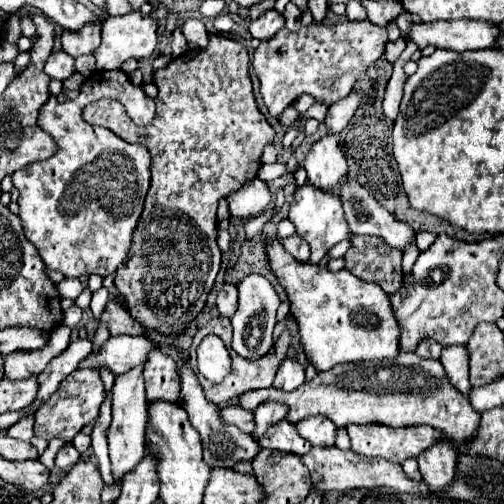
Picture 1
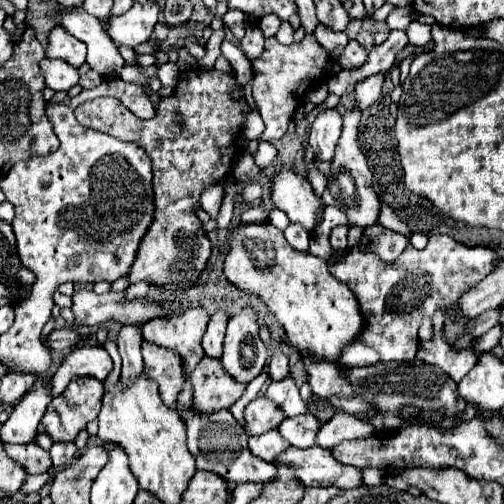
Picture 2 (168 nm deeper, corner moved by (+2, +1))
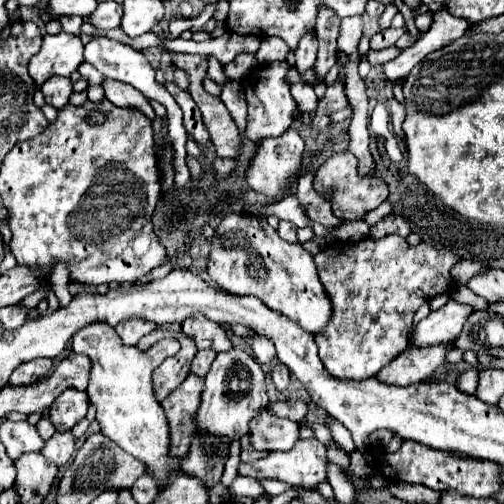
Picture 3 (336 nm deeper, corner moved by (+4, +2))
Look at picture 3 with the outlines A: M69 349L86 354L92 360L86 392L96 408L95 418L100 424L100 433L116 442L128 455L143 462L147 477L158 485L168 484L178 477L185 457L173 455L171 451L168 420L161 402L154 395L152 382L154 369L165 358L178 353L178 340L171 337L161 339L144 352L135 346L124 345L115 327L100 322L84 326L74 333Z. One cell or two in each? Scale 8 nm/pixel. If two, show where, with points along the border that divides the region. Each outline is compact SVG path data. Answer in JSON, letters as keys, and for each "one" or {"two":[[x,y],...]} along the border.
{"A":"one"}

